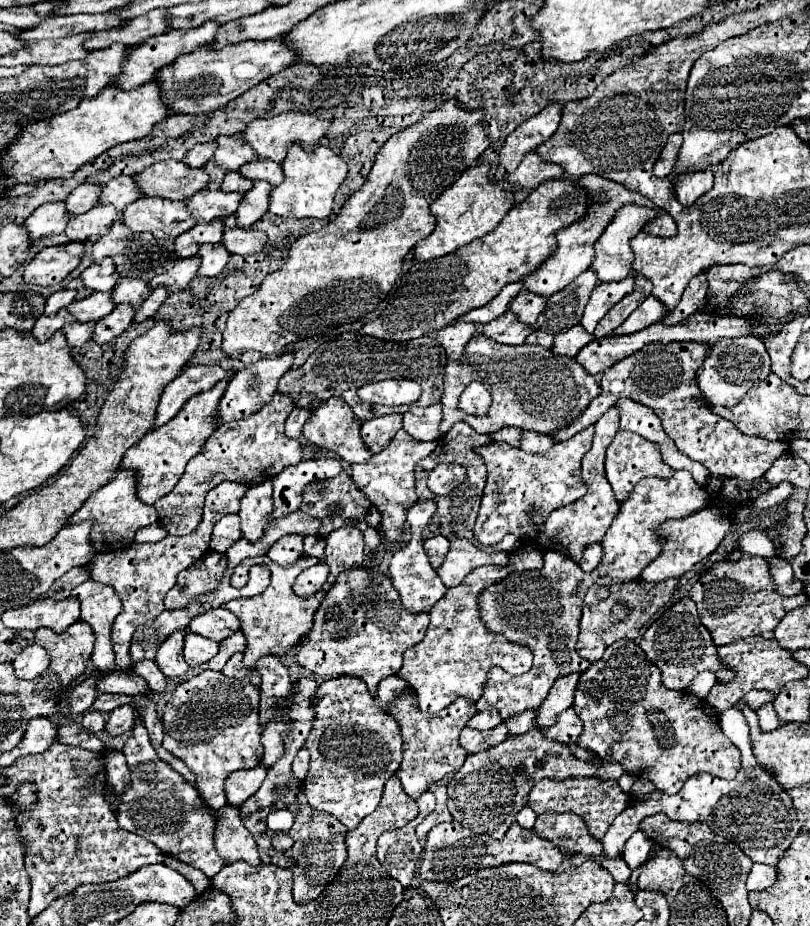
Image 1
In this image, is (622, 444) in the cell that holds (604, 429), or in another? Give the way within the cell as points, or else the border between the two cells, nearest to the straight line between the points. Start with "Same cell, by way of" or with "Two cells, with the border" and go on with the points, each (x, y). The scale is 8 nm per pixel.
Two cells, with the border (619, 431), (606, 451), (605, 476), (613, 487), (615, 498), (620, 503)

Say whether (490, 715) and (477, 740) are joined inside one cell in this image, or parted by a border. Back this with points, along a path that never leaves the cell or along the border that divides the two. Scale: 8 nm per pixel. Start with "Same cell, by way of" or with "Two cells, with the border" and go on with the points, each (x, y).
Two cells, with the border (467, 725), (468, 727), (476, 728), (480, 731), (487, 731), (495, 728), (495, 726), (499, 726), (499, 724), (504, 723)

